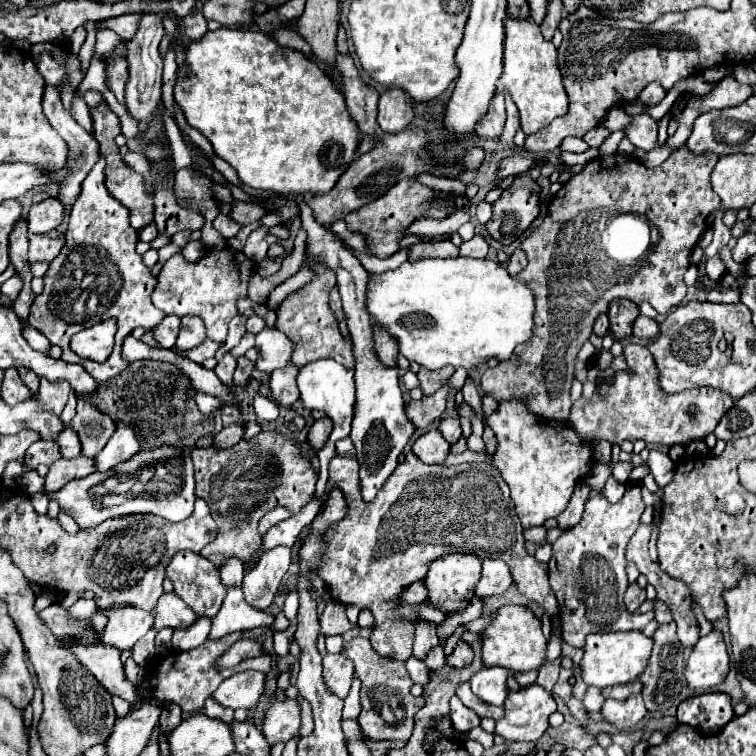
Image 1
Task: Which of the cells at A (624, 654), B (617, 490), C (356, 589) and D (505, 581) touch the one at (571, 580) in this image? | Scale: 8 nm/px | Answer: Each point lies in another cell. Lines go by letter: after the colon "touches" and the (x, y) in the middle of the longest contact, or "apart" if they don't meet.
A: touches (608, 632)
B: touches (612, 502)
C: touches (552, 589)
D: apart

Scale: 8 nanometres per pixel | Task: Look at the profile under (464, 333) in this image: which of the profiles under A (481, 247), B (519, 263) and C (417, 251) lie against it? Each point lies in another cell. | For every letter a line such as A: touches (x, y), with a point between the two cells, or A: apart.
A: touches (472, 257)
B: touches (509, 273)
C: touches (434, 257)

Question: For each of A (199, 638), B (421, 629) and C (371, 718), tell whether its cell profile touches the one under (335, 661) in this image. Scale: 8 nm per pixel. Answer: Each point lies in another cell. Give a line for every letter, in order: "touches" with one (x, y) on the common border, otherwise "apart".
A: apart
B: apart
C: touches (350, 661)

